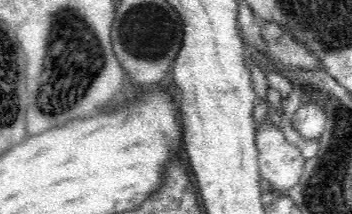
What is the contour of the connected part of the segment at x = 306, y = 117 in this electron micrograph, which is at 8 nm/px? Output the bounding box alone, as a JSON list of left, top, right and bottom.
[292,101,327,140]

